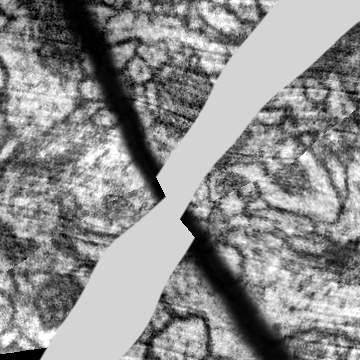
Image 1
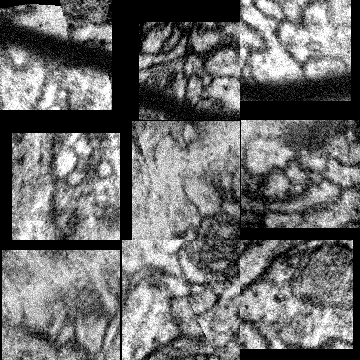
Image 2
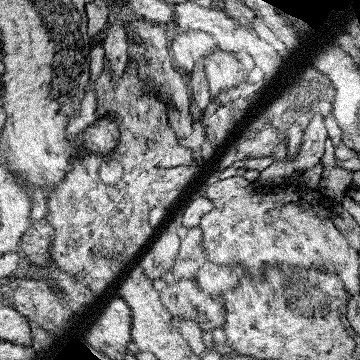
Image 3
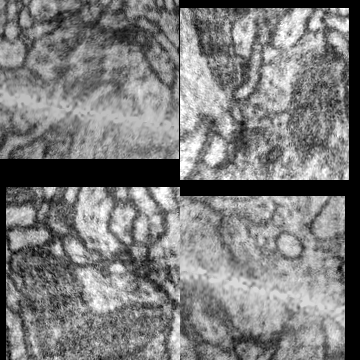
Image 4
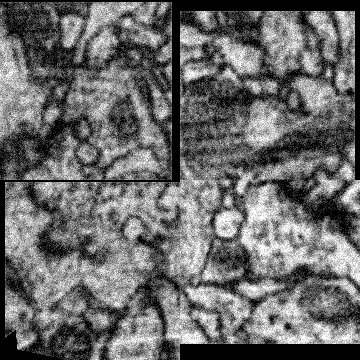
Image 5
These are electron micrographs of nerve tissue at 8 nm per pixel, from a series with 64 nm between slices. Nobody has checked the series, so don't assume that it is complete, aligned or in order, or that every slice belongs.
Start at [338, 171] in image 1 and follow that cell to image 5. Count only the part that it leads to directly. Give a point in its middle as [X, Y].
[328, 184]

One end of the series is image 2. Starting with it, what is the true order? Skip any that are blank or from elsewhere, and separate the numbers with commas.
2, 4, 5, 3, 1

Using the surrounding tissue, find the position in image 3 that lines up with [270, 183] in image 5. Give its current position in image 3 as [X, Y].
[236, 181]

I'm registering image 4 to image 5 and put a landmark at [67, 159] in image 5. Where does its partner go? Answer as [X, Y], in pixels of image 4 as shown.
[254, 158]

